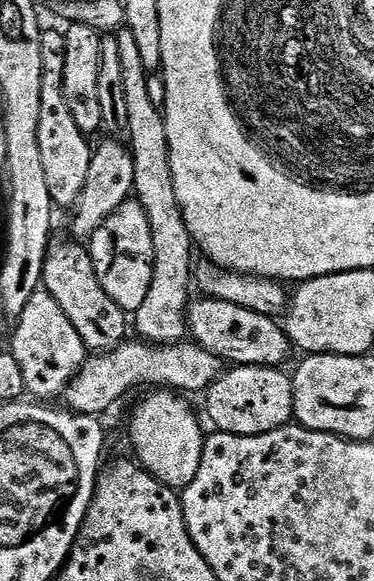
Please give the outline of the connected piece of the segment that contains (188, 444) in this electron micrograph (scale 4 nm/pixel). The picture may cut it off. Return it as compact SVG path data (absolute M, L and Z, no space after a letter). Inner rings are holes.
M150 391L134 409L130 417L130 441L138 452L137 464L151 473L168 488L187 489L200 471L204 432L196 414L190 410L189 400L174 391Z

